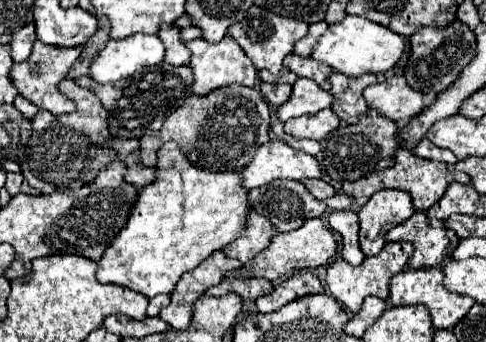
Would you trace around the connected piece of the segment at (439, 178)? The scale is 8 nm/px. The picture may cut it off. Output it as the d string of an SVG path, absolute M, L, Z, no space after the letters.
M400 147L396 151L396 165L394 167L388 167L388 169L376 171L376 173L370 173L370 175L358 179L356 183L342 183L342 191L348 197L352 197L358 205L364 205L376 191L382 191L382 189L400 189L400 191L410 193L414 211L426 211L426 209L430 209L444 195L444 191L450 185L450 181L458 181L462 185L470 185L470 177L466 173L460 173L460 171L458 173L452 173L452 171L448 171L448 165L446 163L420 159L412 151Z

